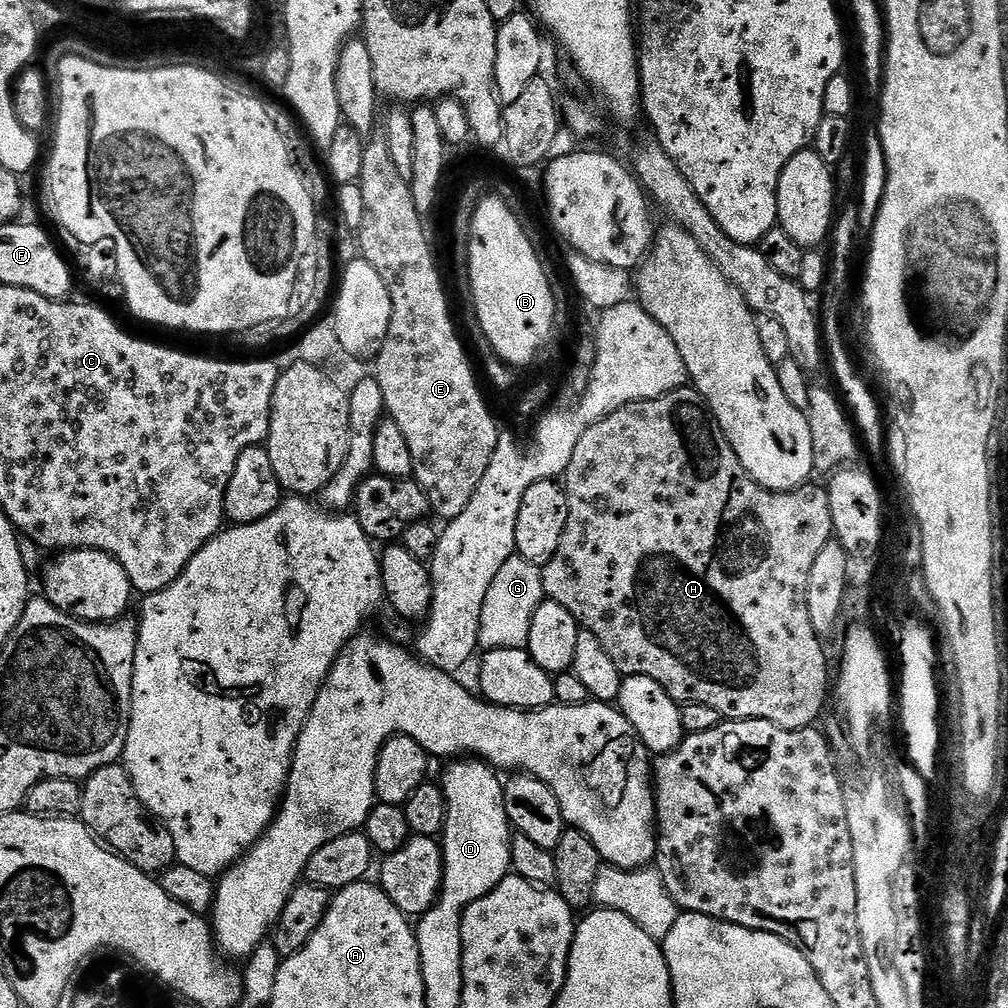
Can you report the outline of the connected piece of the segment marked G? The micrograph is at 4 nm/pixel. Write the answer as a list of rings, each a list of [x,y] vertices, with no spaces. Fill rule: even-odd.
[[[519,554],[511,556],[498,570],[494,582],[490,582],[486,615],[482,618],[478,638],[479,647],[489,648],[523,648],[527,649],[530,638],[530,622],[534,618],[534,610],[546,599],[542,571],[537,565],[526,562]]]

